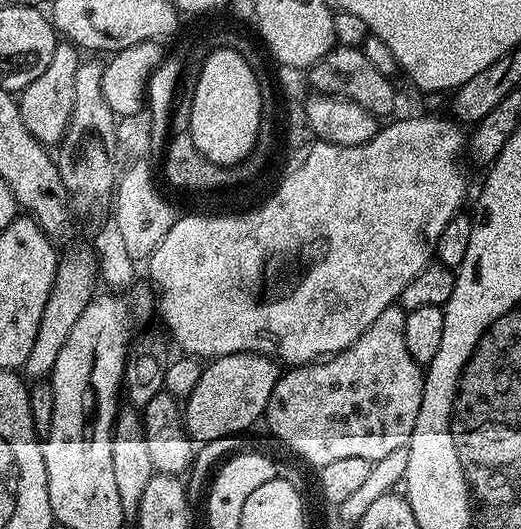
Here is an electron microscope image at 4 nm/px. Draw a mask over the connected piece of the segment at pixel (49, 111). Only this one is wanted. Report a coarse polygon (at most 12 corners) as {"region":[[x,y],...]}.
{"region":[[57,41],[46,72],[19,91],[22,124],[59,143],[74,108],[82,61]]}

